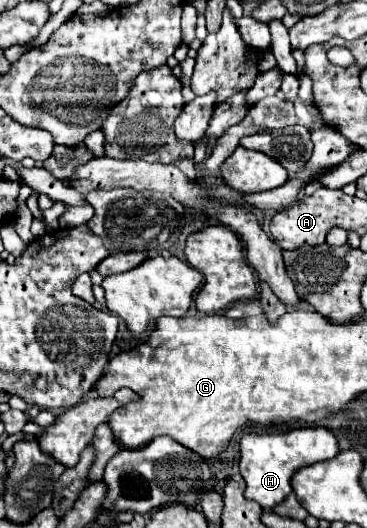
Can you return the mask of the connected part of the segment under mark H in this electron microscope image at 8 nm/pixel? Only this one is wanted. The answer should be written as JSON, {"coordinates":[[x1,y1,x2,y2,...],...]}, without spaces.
{"coordinates":[[299,428,285,434,245,434,241,438,241,476,247,484,245,498,255,500,261,508,271,510,291,494,291,478,297,470,335,458,341,452,337,438,327,428]]}

